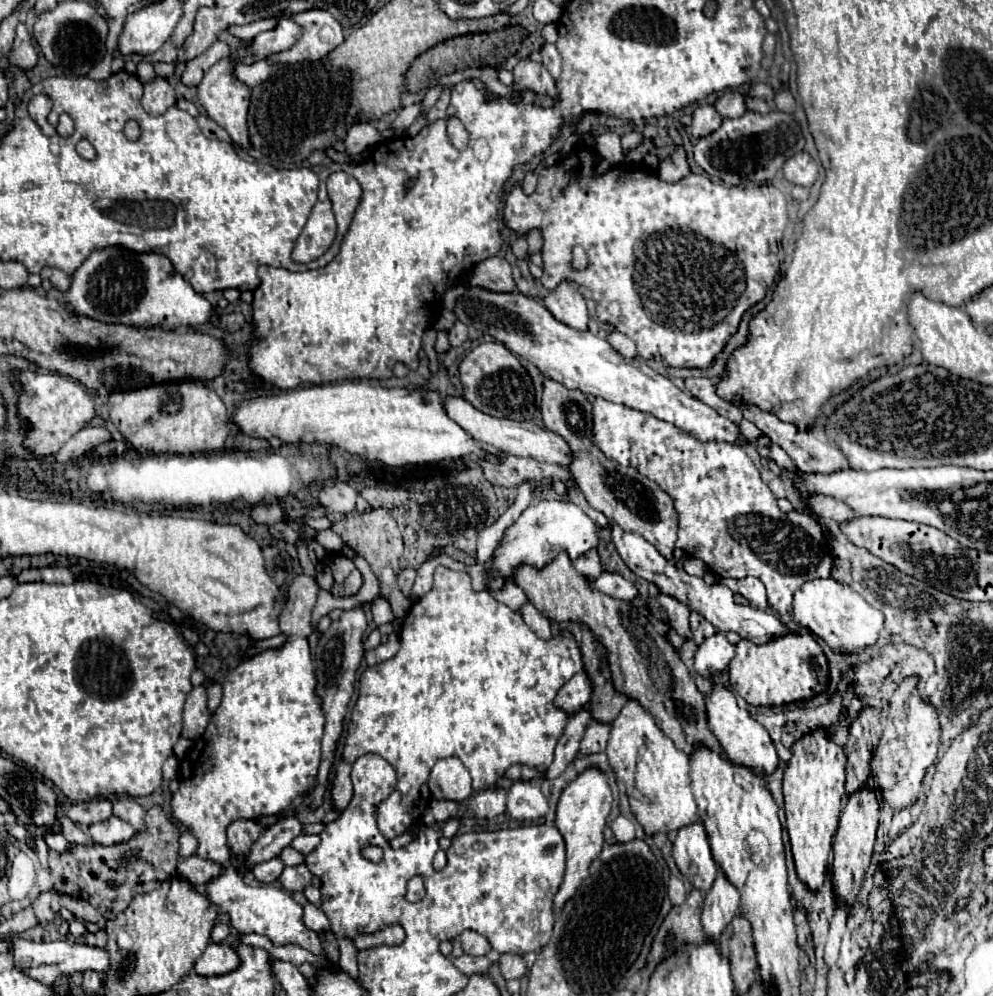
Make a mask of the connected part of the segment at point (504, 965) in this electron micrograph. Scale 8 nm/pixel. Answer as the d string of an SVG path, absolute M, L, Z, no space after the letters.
M506 953L506 955L500 955L500 971L504 979L520 979L522 975L526 975L528 967L520 955Z

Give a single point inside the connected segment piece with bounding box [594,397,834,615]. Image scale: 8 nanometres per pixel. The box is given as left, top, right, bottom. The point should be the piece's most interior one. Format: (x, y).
(727, 516)

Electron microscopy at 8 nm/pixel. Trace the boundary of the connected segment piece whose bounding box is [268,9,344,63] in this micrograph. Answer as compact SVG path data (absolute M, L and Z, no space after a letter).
M322 9L304 11L294 15L294 21L304 27L304 35L292 49L268 57L268 61L280 61L280 63L318 61L344 41L340 23L328 11Z

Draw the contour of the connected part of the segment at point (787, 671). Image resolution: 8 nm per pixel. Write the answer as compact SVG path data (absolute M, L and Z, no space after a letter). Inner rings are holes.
M810 633L778 637L766 645L754 645L742 639L736 645L736 657L730 661L728 673L734 691L744 697L746 703L760 707L806 701L828 687L828 661Z

